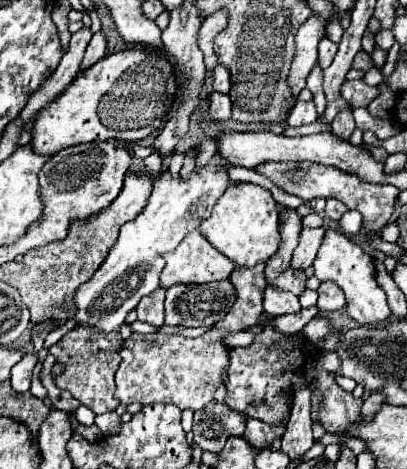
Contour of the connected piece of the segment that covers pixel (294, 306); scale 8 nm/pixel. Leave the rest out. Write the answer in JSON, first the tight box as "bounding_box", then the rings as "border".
{"bounding_box":[263,285,301,315],"border":[[[267,285],[267,289],[265,289],[265,299],[263,299],[263,309],[265,309],[269,315],[299,313],[299,311],[301,311],[301,303],[299,303],[299,297],[295,297],[293,293],[275,291],[273,287]]]}

